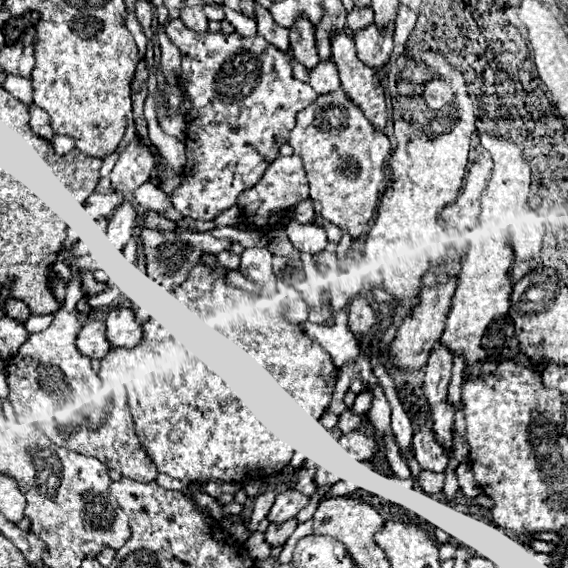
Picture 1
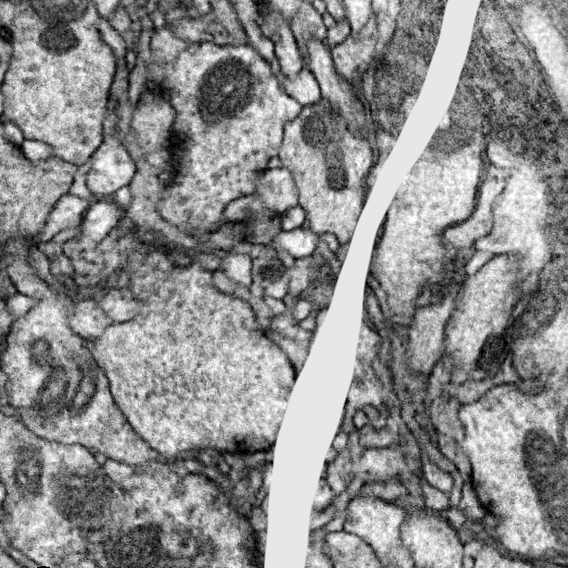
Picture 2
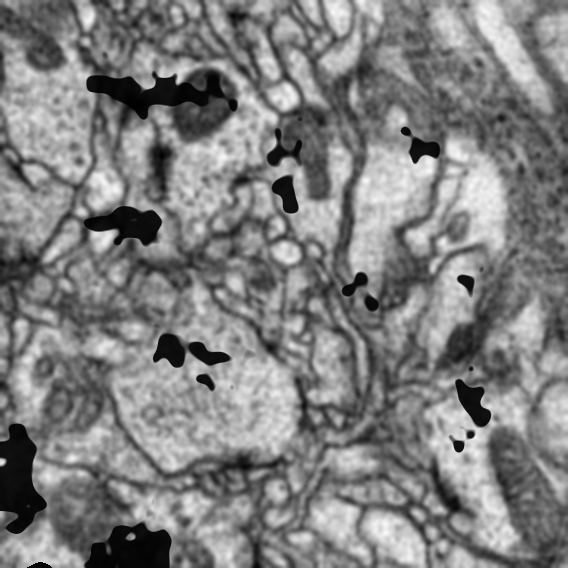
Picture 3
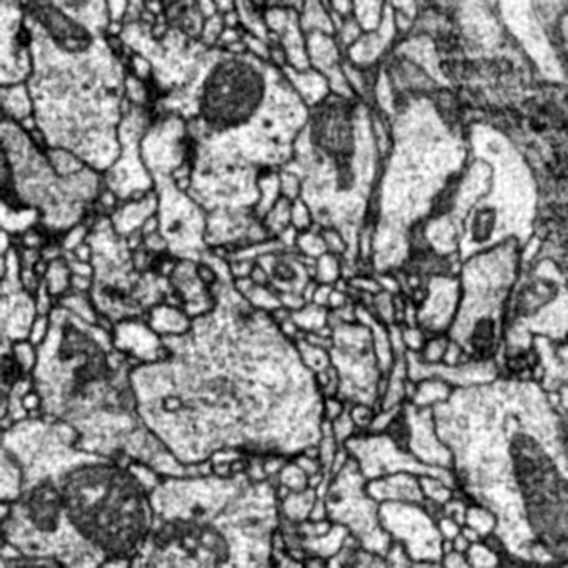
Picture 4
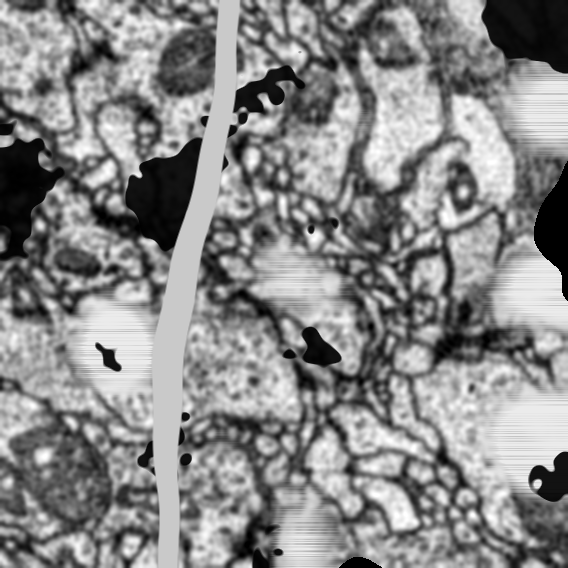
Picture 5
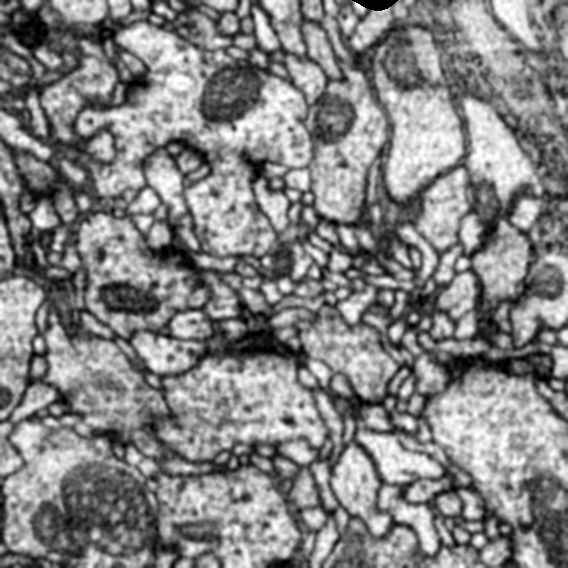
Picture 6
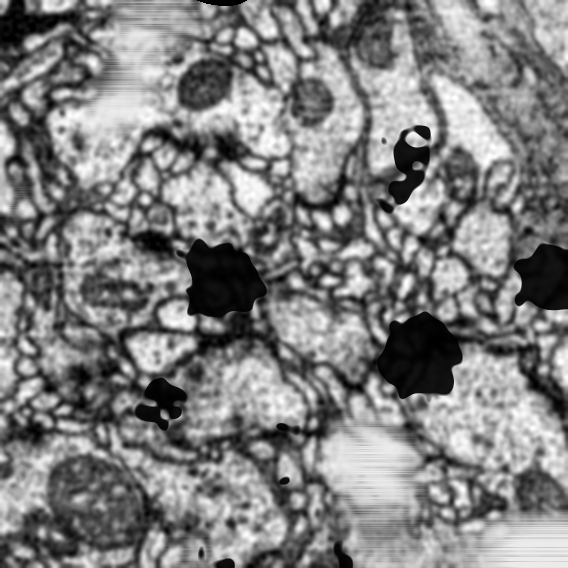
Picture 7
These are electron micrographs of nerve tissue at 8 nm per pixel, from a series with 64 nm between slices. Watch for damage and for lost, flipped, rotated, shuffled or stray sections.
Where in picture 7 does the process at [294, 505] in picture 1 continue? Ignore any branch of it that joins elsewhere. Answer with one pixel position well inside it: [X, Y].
[264, 450]

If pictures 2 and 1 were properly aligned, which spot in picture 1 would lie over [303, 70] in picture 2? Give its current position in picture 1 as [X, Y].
[322, 55]

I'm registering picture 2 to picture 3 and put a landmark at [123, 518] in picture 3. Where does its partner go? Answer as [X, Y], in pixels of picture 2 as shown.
[125, 502]

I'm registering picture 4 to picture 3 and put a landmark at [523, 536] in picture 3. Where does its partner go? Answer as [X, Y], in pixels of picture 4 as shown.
[539, 535]

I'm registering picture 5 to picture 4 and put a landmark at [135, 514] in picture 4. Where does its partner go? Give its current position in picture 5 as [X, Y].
[90, 481]

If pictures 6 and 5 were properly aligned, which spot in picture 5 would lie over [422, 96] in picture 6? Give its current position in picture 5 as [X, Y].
[405, 71]

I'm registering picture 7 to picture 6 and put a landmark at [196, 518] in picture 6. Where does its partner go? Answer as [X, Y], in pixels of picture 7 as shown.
[180, 508]

